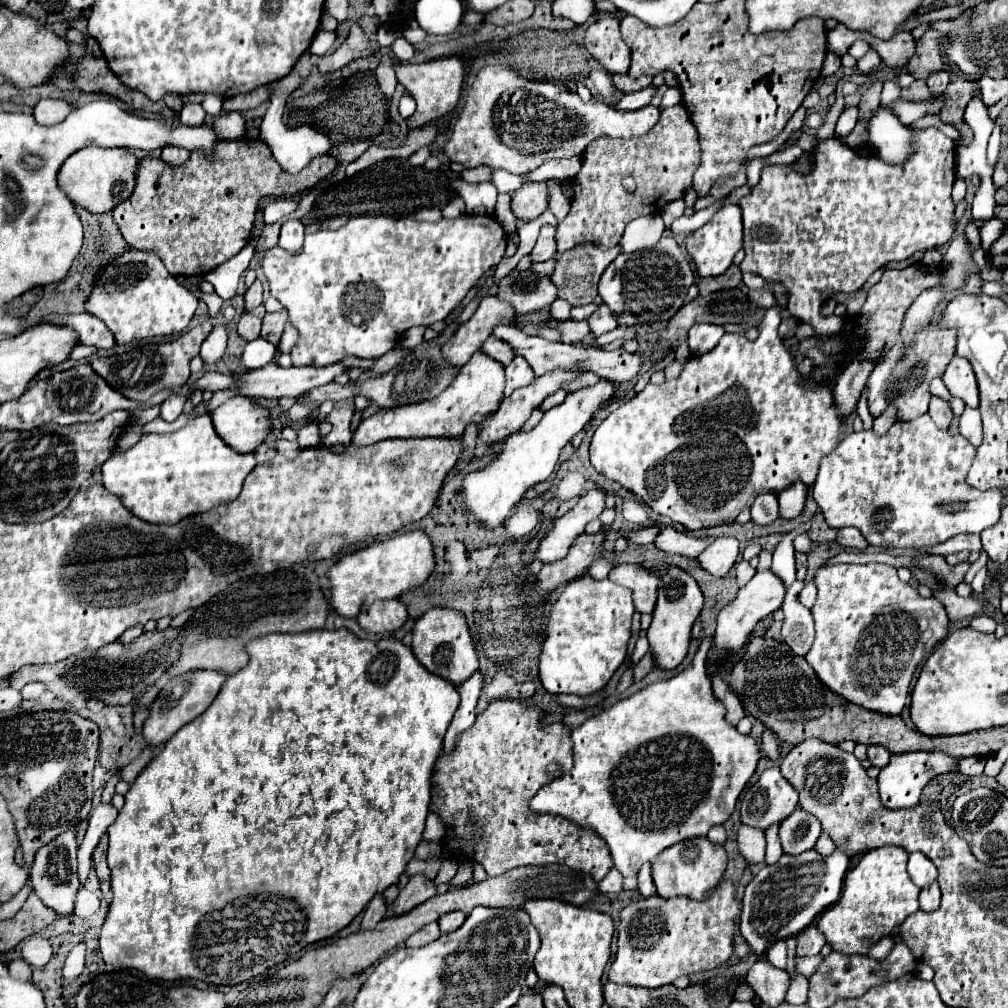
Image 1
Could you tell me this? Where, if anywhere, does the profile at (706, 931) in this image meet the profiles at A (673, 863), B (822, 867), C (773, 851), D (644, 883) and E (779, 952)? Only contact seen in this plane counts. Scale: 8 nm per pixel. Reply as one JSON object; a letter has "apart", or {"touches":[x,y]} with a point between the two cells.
{"A":{"touches":[688,897]},"B":{"touches":[740,903]},"C":"apart","D":{"touches":[648,897]},"E":"apart"}

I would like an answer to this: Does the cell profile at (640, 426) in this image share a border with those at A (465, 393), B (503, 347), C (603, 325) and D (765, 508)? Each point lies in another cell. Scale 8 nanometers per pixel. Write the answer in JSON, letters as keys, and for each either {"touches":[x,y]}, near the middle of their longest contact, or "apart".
{"A":"apart","B":"apart","C":"apart","D":{"touches":[759,494]}}

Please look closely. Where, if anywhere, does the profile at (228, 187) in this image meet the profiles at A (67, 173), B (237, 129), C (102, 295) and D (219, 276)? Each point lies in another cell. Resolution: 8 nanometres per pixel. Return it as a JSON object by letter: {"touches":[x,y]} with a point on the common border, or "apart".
{"A":{"touches":[133,190]},"B":{"touches":[232,139]},"C":{"touches":[159,259]},"D":{"touches":[227,259]}}

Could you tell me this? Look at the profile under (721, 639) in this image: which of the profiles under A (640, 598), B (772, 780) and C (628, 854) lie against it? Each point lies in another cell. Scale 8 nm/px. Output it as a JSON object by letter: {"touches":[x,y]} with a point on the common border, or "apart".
{"A":"apart","B":"apart","C":{"touches":[711,645]}}

